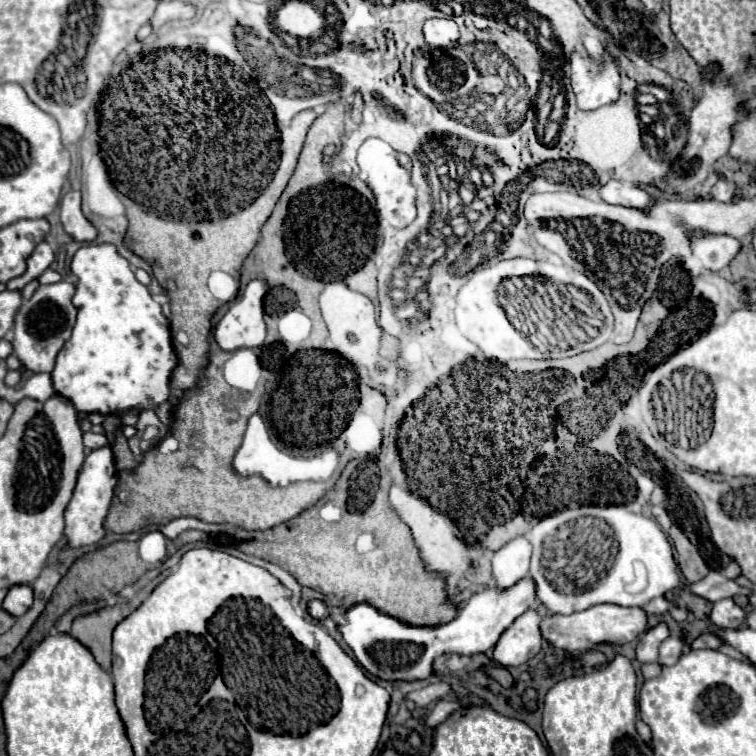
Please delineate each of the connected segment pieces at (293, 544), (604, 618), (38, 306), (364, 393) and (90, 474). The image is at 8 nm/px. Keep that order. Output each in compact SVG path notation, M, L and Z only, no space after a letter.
M384 473L380 481L380 489L370 503L370 507L364 513L348 513L346 511L346 479L338 479L336 487L324 497L326 503L334 503L342 515L338 521L324 521L320 519L320 503L298 517L276 525L266 531L246 531L236 529L234 531L234 543L238 549L242 549L248 555L262 557L266 561L278 563L282 569L286 569L302 587L310 587L322 595L332 595L332 601L336 603L338 613L346 613L356 603L370 603L380 613L396 617L402 623L414 625L414 627L438 627L446 625L456 617L456 607L448 603L446 591L444 591L444 579L436 573L426 573L422 559L416 551L416 545L412 541L412 535L408 527L396 517L396 513L388 505L388 487L394 481L396 473Z
M594 605L586 611L572 613L572 615L550 615L542 621L542 633L544 639L560 649L568 651L584 651L598 643L612 643L622 645L628 641L634 641L640 633L644 633L648 627L648 615L640 607L620 607L620 605Z
M60 281L54 285L40 285L34 295L22 303L22 307L16 313L14 321L14 355L22 361L26 369L32 373L50 373L56 353L62 349L64 341L68 339L68 333L72 331L72 325L76 323L76 309L72 309L72 295L74 295L74 283Z
M362 383L358 407L354 409L346 429L342 431L342 439L346 441L344 457L356 459L362 455L380 453L384 411L386 411L386 395Z
M110 445L94 449L86 455L82 469L76 479L76 487L72 491L72 499L66 505L64 519L66 519L66 529L64 535L68 537L68 545L80 547L80 545L92 545L98 543L106 529L104 529L104 517L108 513L108 507L114 497L114 485L116 485L116 467L114 467L114 455Z

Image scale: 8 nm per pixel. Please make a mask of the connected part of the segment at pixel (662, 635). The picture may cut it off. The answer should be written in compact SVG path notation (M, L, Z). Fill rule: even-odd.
M660 623L658 627L654 629L648 629L642 637L640 637L640 643L636 647L636 659L638 663L646 665L646 663L656 663L658 659L658 647L660 643L670 635L668 627L664 623Z

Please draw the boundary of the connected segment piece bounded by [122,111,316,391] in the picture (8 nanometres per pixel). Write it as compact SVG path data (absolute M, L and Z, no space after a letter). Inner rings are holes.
M302 111L292 119L288 127L280 131L280 165L272 181L268 183L268 189L252 205L248 205L236 215L228 215L220 221L202 221L202 223L170 221L146 213L132 199L122 197L128 217L126 235L134 239L130 251L150 263L154 277L158 279L160 287L166 291L170 299L170 333L172 333L172 347L178 357L178 365L174 367L170 377L170 387L174 391L186 391L196 387L202 369L208 363L210 317L218 307L237 297L240 263L244 263L248 253L258 243L262 225L268 221L278 197L288 185L288 179L292 177L298 155L302 151L308 127L312 125L314 119L316 119L314 111ZM180 333L188 337L186 345L180 345L178 341Z

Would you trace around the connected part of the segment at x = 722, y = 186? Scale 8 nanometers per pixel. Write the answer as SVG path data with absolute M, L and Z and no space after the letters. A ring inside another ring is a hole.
M718 181L712 189L712 197L722 201L722 203L732 203L736 195L736 185L734 183L726 183L726 181Z

